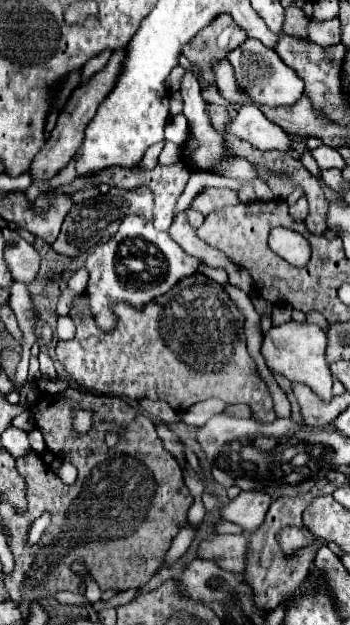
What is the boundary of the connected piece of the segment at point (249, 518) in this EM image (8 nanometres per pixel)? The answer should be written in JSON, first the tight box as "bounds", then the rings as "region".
{"bounds":[220,491,272,533],"region":[[[240,491],[238,497],[230,499],[226,505],[220,507],[222,519],[228,519],[240,527],[244,527],[246,533],[256,531],[270,507],[272,497],[264,491]]]}

